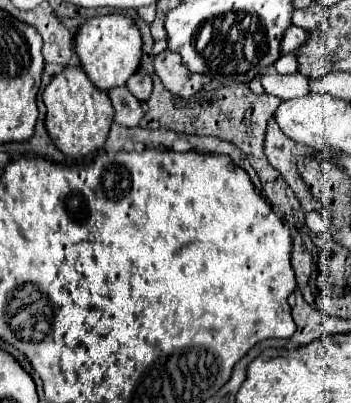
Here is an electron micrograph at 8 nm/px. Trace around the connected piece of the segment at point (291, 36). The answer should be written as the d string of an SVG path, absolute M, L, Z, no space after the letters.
M301 27L289 29L289 33L285 33L285 41L281 43L283 53L297 53L303 45L307 43L307 31L303 31Z

